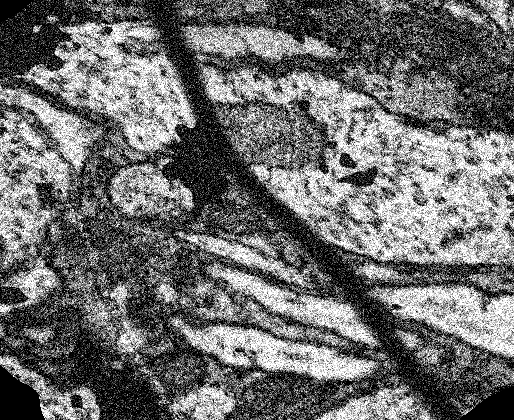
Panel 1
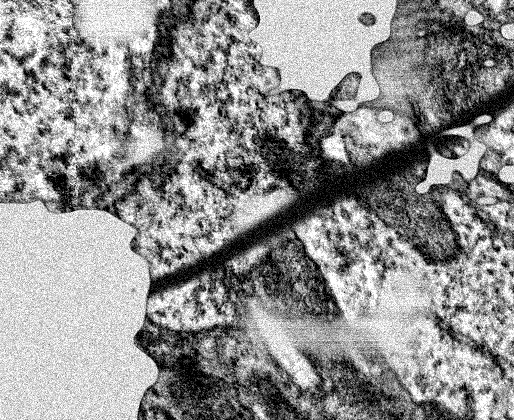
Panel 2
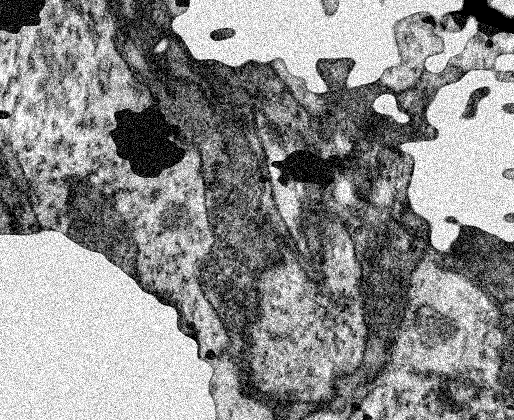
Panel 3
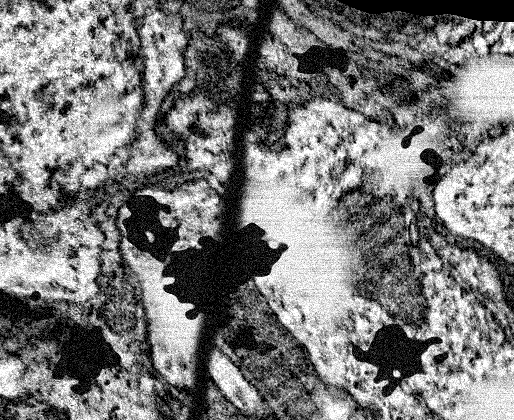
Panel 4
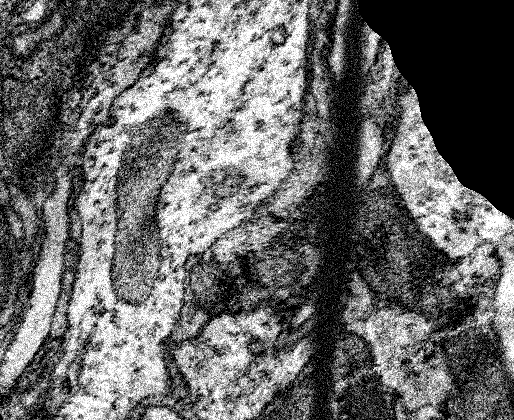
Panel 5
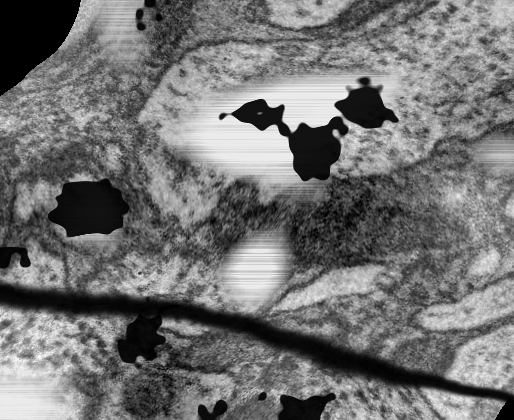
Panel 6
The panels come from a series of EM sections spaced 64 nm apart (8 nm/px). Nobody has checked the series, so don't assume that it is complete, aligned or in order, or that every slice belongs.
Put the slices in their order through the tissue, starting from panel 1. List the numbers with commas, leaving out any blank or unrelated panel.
1, 5, 3, 6, 4, 2

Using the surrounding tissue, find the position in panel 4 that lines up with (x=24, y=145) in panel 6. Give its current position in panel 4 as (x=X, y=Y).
(x=243, y=16)

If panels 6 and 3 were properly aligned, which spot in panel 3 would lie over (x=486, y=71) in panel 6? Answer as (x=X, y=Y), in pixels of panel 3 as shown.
(x=60, y=38)

